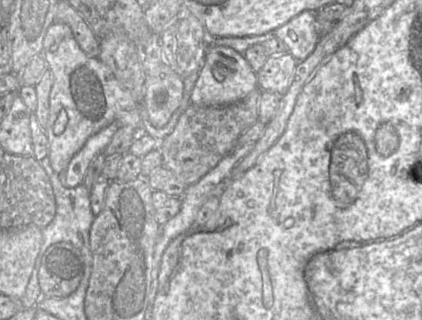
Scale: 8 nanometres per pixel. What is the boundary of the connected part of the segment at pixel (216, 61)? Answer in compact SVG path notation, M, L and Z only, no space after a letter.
M211 42L205 43L205 61L191 92L191 105L221 107L233 104L257 89L256 73L242 54Z

